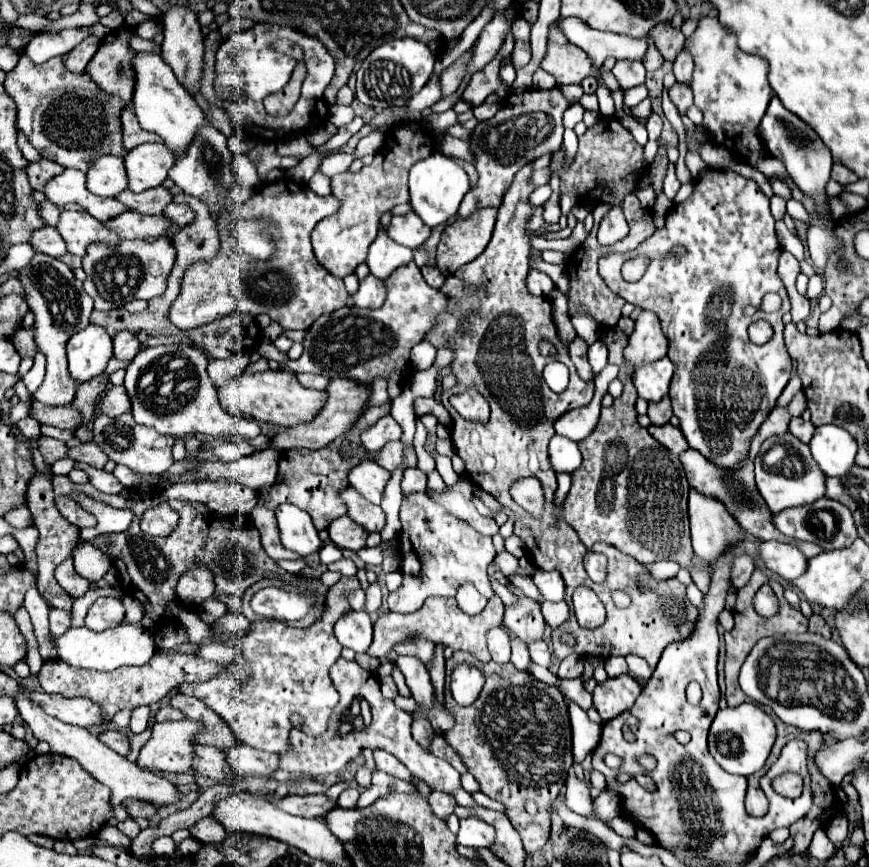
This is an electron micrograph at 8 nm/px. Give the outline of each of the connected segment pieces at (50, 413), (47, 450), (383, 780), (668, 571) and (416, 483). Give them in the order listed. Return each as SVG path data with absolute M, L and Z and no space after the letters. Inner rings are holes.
M35 401L33 403L33 417L43 425L53 425L59 429L69 429L69 431L75 431L83 423L81 413L75 411L73 405L51 407L51 405Z
M41 437L41 439L39 439L39 451L41 451L41 455L45 457L47 467L51 467L55 461L67 457L67 447L65 447L65 443L61 443L61 441L57 441L57 439L51 439L51 437Z
M377 771L373 775L373 783L367 791L361 793L361 799L359 799L359 807L367 807L371 803L375 803L379 797L383 795L389 795L389 793L417 793L417 789L411 785L411 783L405 783L401 779L395 779L383 771Z
M659 561L659 563L647 565L647 571L653 579L671 579L679 571L679 565L671 563L671 561Z
M417 467L405 469L401 489L403 489L403 493L411 493L411 491L423 491L425 493L427 491L427 475Z

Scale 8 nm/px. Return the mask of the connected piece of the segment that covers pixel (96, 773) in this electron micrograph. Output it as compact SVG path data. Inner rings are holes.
M17 695L15 707L17 707L19 715L23 717L23 721L31 727L33 735L39 741L47 741L51 745L53 753L77 759L85 771L89 771L99 783L103 783L103 785L107 785L111 789L111 793L113 793L111 805L119 805L121 801L125 801L129 797L131 799L143 799L143 801L149 801L149 803L155 803L155 805L171 805L171 803L179 801L179 793L177 793L175 785L169 779L165 779L165 777L161 777L157 773L151 773L151 771L143 771L137 763L129 761L127 757L117 755L111 749L107 749L87 729L63 723L63 721L47 715L39 705L35 705L31 699L27 699L27 695Z

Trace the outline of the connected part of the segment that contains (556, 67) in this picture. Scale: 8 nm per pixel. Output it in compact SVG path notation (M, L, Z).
M553 23L549 25L549 47L541 67L557 79L557 85L581 83L585 77L593 75L611 91L619 89L619 83L613 73L605 71L603 67L595 67L591 63L591 57L583 49L571 45Z

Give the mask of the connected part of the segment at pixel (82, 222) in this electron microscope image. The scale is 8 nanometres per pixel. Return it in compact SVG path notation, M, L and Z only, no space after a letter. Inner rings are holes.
M61 211L57 229L65 239L69 253L79 257L85 255L91 243L103 243L107 247L119 243L119 235L107 231L103 223L99 223L95 217L87 215L85 211Z

